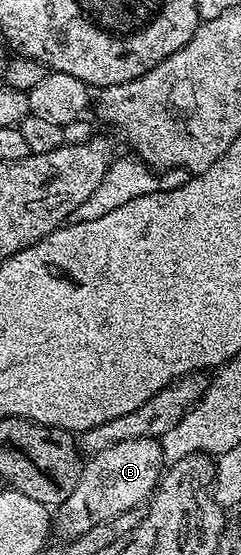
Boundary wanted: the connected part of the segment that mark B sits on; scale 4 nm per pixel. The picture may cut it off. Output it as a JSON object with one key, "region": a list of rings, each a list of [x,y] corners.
{"region":[[[152,438],[123,440],[114,447],[93,453],[85,461],[73,493],[64,503],[57,505],[54,514],[55,535],[60,535],[57,536],[60,538],[75,538],[86,534],[90,526],[98,526],[102,522],[113,520],[126,510],[141,507],[155,492],[163,470],[162,445]]]}

